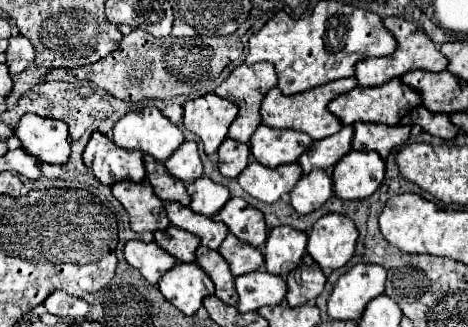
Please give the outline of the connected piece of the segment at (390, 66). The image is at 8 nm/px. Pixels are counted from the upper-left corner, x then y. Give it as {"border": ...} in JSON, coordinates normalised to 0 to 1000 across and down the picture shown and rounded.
{"border":[[[846,49],[825,55],[821,73],[842,104],[842,116],[850,128],[850,147],[833,171],[821,171],[821,177],[782,177],[782,183],[765,190],[761,196],[761,245],[765,245],[769,263],[812,263],[812,257],[821,257],[821,251],[829,251],[838,239],[859,232],[872,214],[893,214],[893,208],[919,214],[919,220],[944,220],[944,214],[953,214],[957,190],[953,190],[949,165],[923,135],[923,122],[906,104],[906,92],[897,80],[889,80],[885,67],[846,55]]]}

